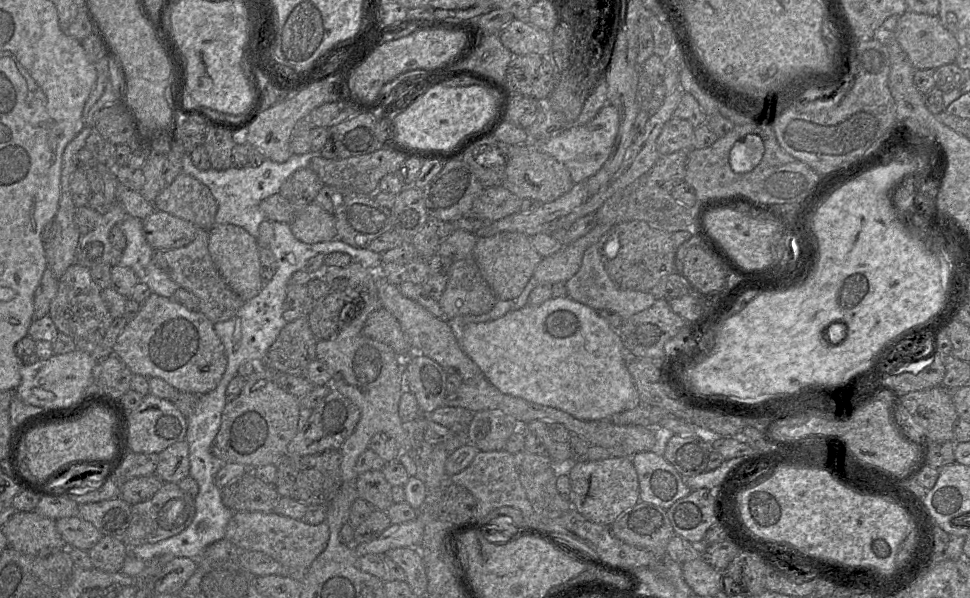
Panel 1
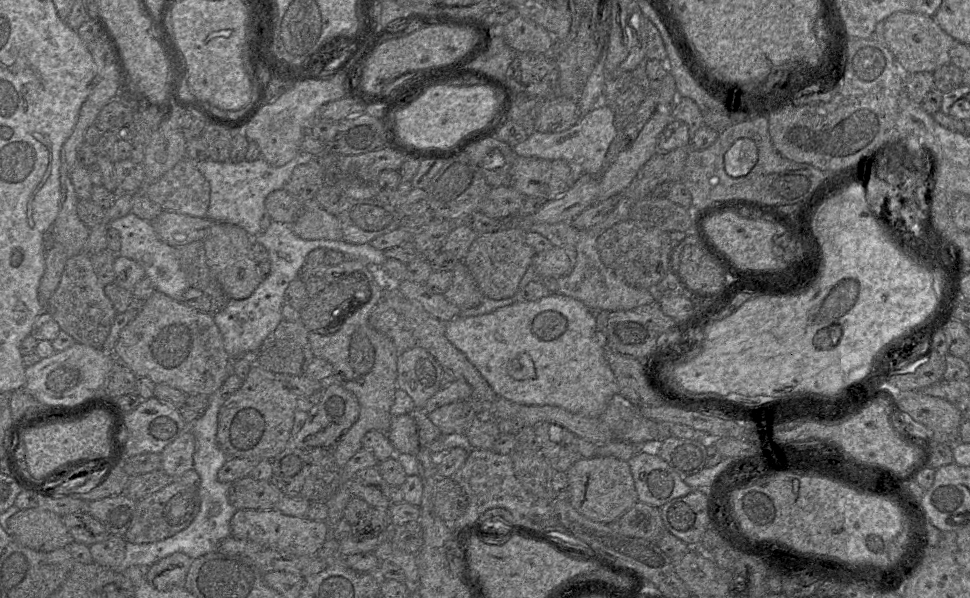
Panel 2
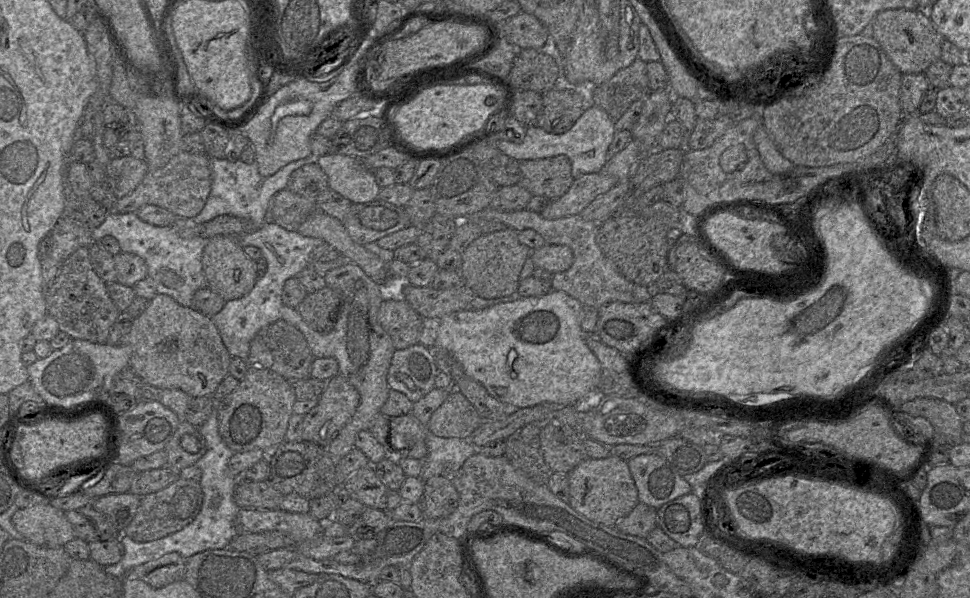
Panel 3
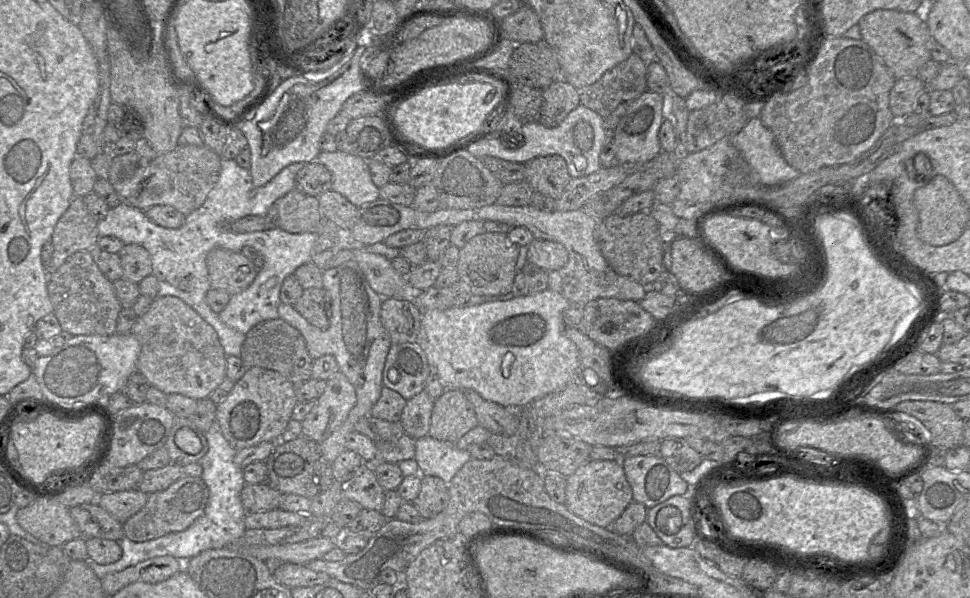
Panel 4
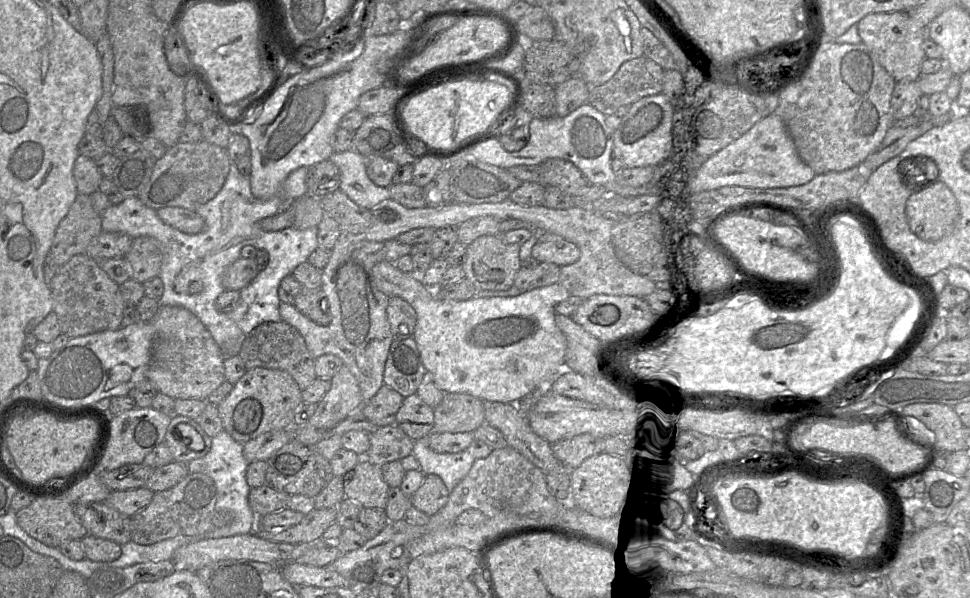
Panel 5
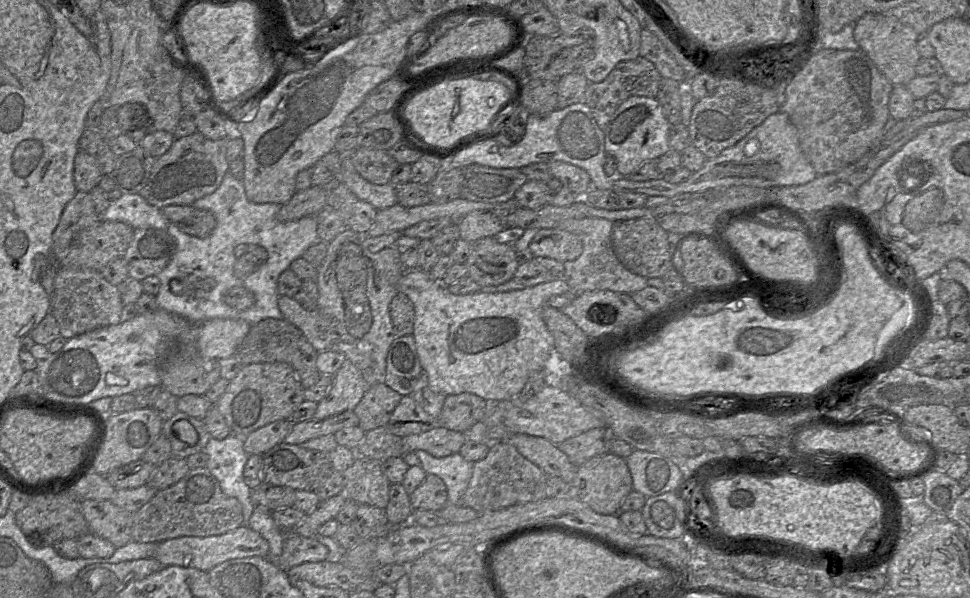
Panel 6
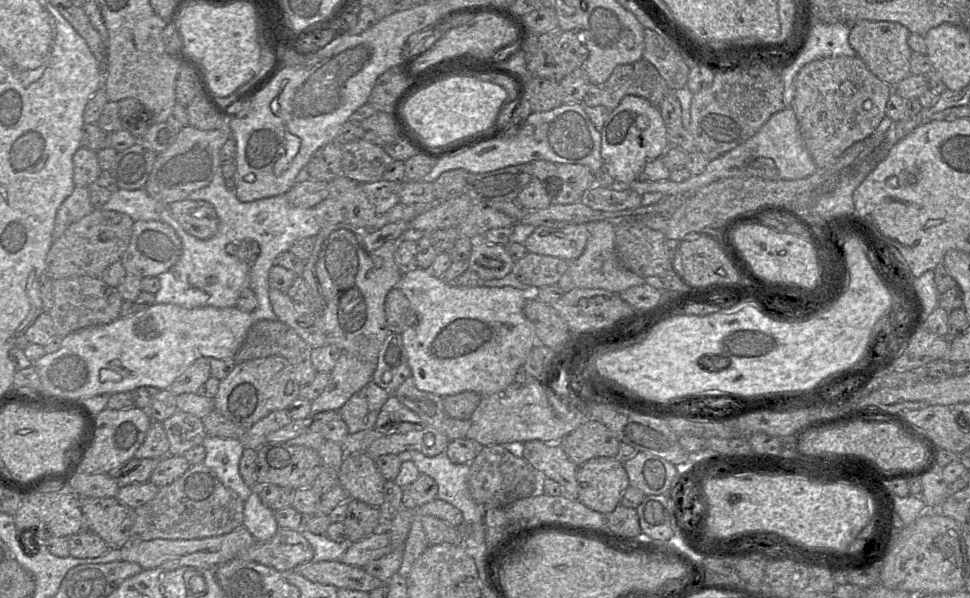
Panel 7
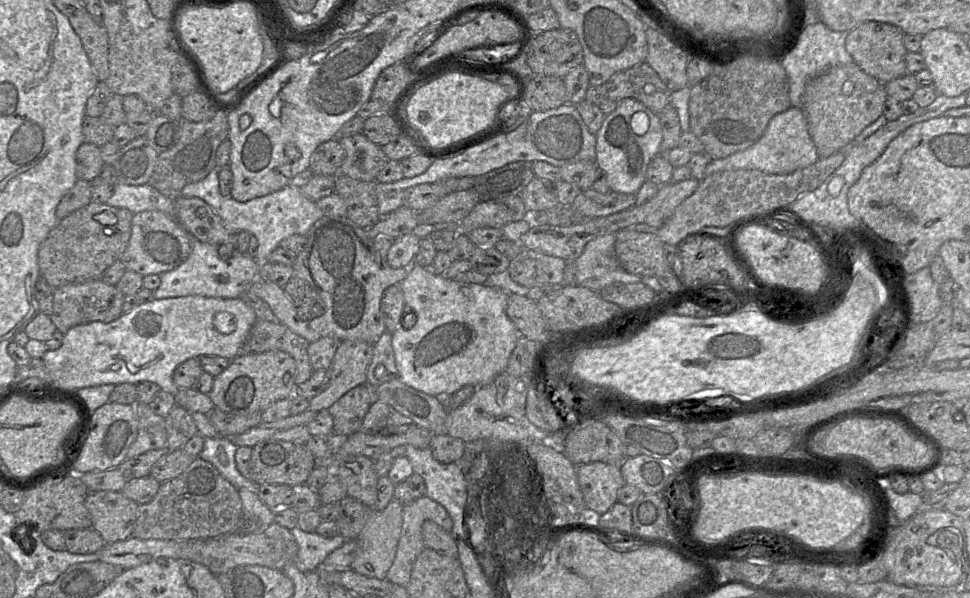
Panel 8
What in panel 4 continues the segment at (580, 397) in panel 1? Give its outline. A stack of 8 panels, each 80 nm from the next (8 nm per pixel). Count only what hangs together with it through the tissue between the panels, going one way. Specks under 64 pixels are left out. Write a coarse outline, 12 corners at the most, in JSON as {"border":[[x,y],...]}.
{"border":[[566,298],[423,310],[445,389],[522,409],[579,367]]}

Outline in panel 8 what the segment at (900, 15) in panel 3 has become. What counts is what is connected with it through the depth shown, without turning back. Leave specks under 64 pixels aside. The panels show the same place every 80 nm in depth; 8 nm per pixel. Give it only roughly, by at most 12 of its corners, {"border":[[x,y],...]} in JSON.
{"border":[[868,21],[845,49],[886,84],[907,74],[902,30]]}

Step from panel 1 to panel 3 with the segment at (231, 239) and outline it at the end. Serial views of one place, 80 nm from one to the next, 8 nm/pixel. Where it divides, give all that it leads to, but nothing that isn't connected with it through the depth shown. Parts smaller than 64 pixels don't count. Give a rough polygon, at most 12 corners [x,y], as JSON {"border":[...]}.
{"border":[[237,236],[209,239],[207,286],[225,301],[246,295],[256,262]]}

